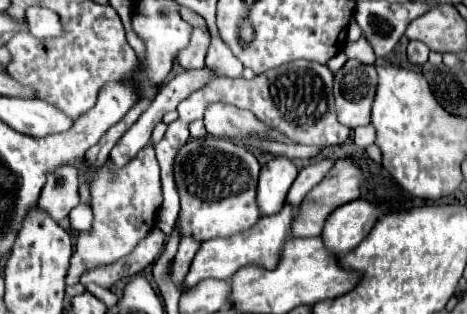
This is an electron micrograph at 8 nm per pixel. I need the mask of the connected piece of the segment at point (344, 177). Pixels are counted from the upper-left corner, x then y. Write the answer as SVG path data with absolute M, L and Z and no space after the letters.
M345 157L345 159L339 159L333 167L333 171L327 173L327 177L315 185L309 195L303 199L303 203L299 205L297 209L297 217L295 217L295 223L293 223L293 237L315 237L315 235L321 235L323 231L323 225L327 221L327 217L341 205L353 201L359 197L359 191L361 191L361 183L363 183L363 175L361 175L361 169L359 165Z

